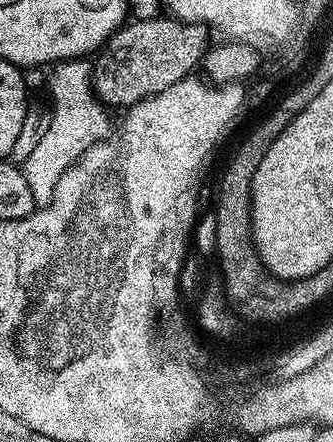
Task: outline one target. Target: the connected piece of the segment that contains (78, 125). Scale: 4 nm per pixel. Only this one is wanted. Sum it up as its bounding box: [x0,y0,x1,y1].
[21,57,113,206]

